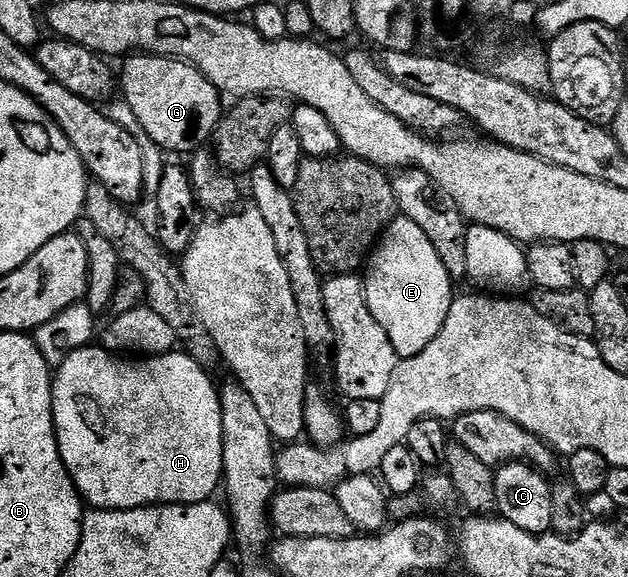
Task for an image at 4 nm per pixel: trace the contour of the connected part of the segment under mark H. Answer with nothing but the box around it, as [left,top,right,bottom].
[51,346,223,512]

